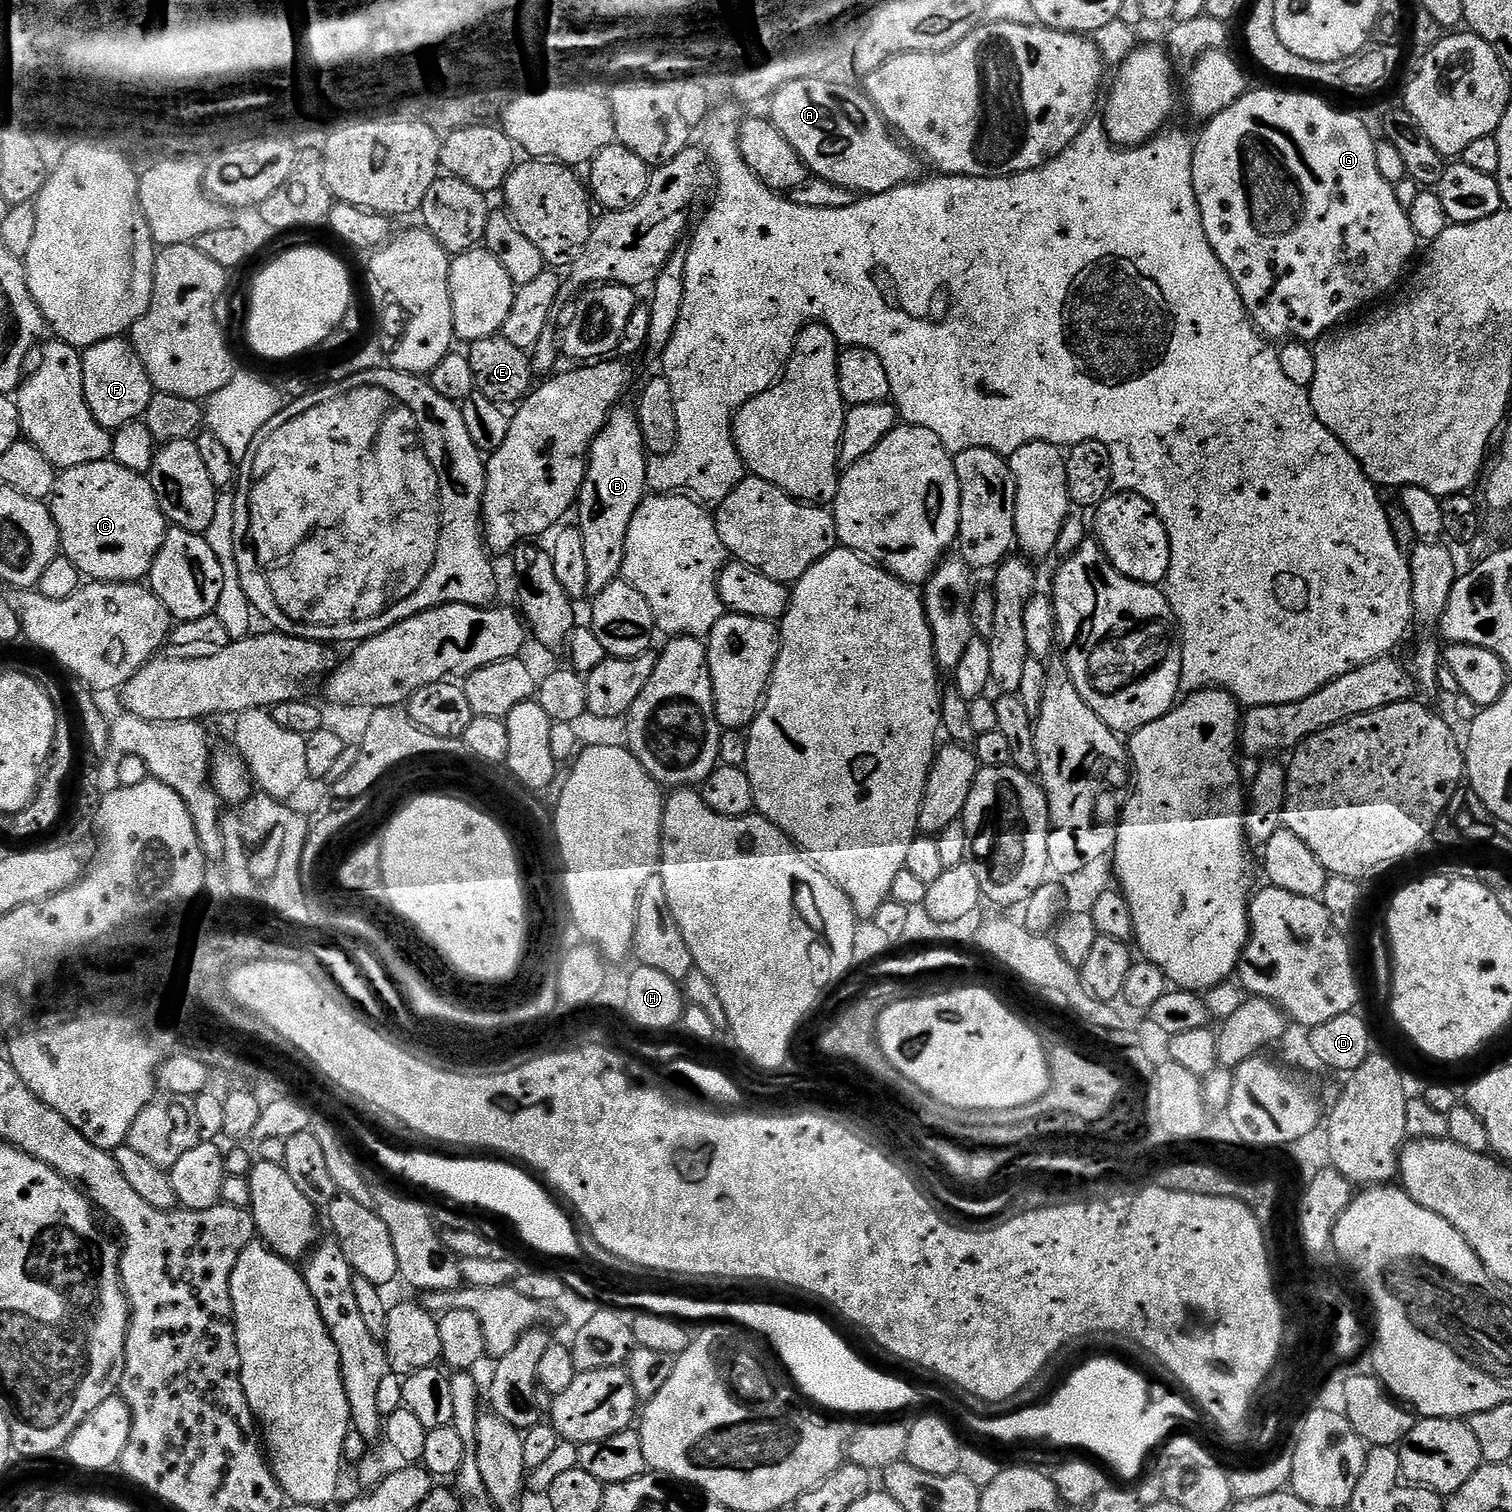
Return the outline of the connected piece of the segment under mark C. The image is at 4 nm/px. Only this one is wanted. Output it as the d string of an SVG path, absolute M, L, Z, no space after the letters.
M111 458L63 469L56 477L50 507L60 531L62 555L78 566L81 577L92 582L143 581L170 527L158 506L151 479L143 472L126 470Z

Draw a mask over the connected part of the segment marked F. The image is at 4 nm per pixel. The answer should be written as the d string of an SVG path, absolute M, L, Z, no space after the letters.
M117 338L85 348L82 355L86 402L97 422L103 428L115 430L126 422L141 419L146 406L150 406L154 389L146 374L146 366L142 366L142 358L138 358L136 347L127 339Z

